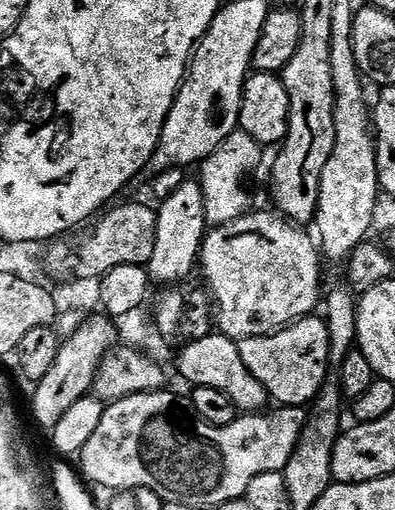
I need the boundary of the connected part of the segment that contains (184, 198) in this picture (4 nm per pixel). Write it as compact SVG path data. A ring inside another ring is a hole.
M188 178L167 200L157 205L156 250L148 265L151 281L158 286L174 286L185 276L190 276L200 264L202 242L206 238L208 225L205 220L204 194L199 181Z

